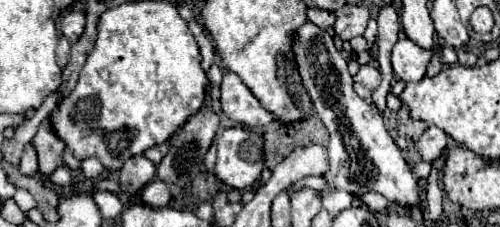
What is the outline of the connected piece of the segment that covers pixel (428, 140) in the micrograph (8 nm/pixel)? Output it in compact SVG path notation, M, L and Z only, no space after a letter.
M428 127L418 141L418 151L420 151L422 159L432 163L434 159L438 159L442 155L444 149L446 149L446 133L438 127Z

